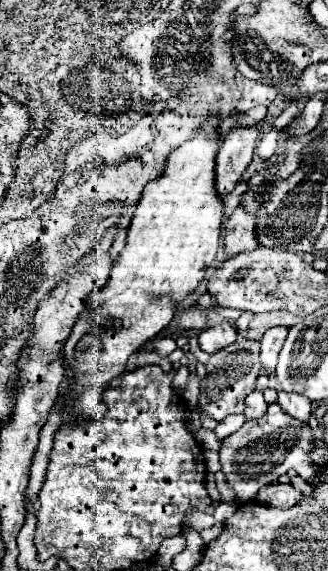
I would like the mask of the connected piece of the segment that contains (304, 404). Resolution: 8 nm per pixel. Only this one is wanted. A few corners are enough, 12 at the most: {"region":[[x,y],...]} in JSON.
{"region":[[278,391],[280,407],[308,421],[312,401],[300,393]]}

